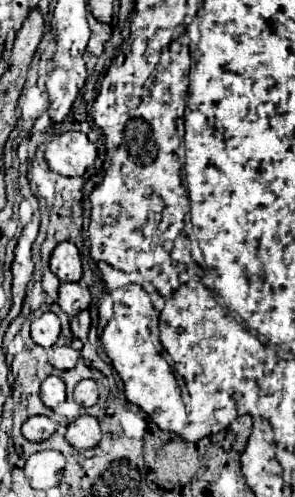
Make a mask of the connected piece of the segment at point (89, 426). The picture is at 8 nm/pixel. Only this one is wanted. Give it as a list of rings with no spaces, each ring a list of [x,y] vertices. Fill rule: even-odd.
[[[81,415],[75,421],[69,423],[65,439],[75,447],[75,449],[91,449],[101,441],[101,429],[99,421],[89,415]]]

